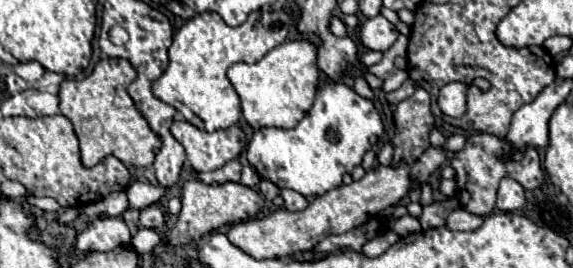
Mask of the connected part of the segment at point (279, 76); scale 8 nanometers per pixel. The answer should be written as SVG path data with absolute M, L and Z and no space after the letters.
M307 39L285 41L271 49L257 63L235 63L229 67L229 79L241 97L241 111L247 123L255 129L259 127L295 127L315 101L315 91L319 85L317 67L317 45Z

